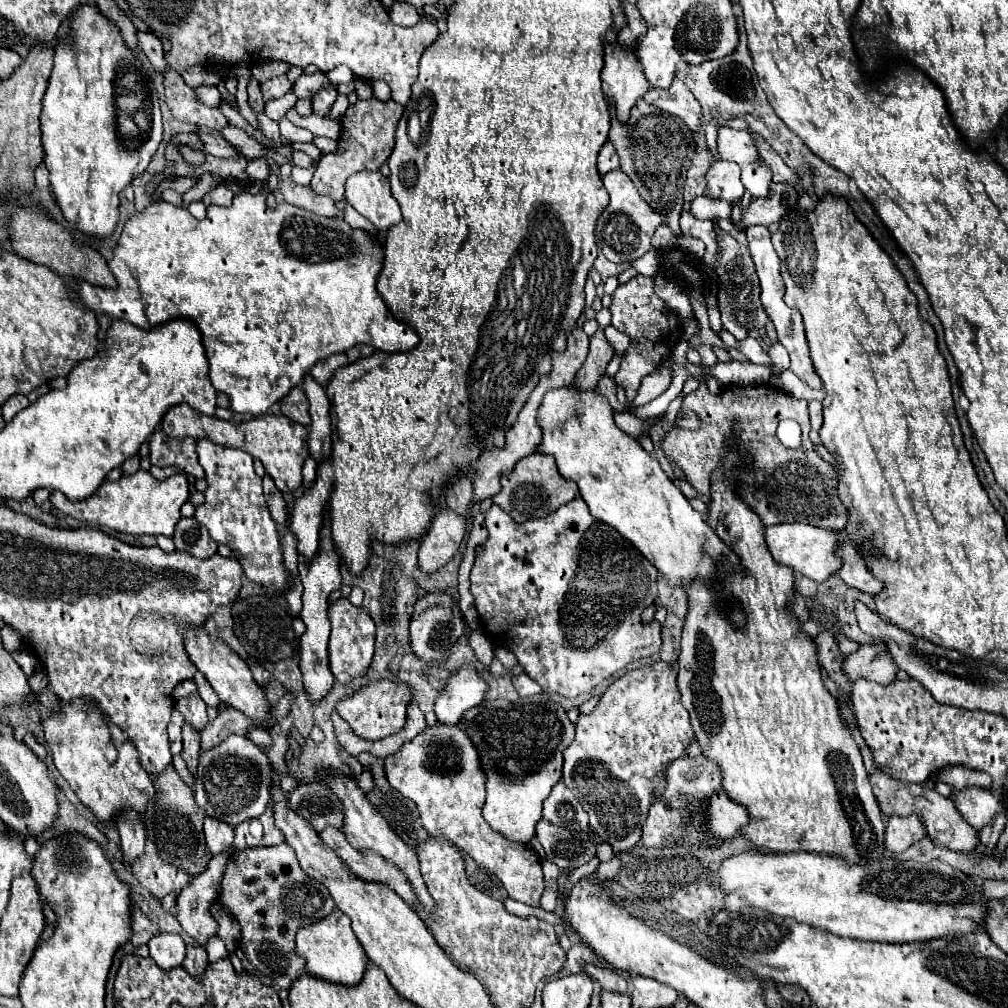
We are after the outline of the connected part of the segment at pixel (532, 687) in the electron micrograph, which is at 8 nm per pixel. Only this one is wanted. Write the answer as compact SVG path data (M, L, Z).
M521 673L521 677L515 677L513 683L515 683L517 691L521 693L521 697L533 697L533 695L541 693L541 687L529 675L525 675L525 673Z

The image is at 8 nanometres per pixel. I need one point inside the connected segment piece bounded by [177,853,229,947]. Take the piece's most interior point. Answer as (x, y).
(193, 902)

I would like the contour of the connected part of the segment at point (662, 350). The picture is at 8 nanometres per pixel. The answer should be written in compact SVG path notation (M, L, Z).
M637 275L631 281L617 287L609 311L611 311L611 325L631 337L631 345L623 355L621 369L615 375L615 383L625 389L627 401L631 403L637 395L637 389L641 387L643 377L647 377L653 371L653 367L661 365L661 361L669 357L671 347L681 337L679 317L657 297L655 277L643 277L643 275Z

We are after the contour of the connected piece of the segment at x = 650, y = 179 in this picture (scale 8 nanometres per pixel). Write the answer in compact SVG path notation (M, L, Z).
M643 99L637 101L637 105L631 109L631 129L627 129L627 125L617 119L613 103L609 103L609 113L611 113L609 141L615 145L619 153L621 169L629 175L641 197L649 201L653 209L665 215L665 225L669 225L675 235L681 235L679 213L683 203L685 175L687 169L691 167L691 157L695 151L693 133L681 119L669 113L661 113L653 105L649 107Z

